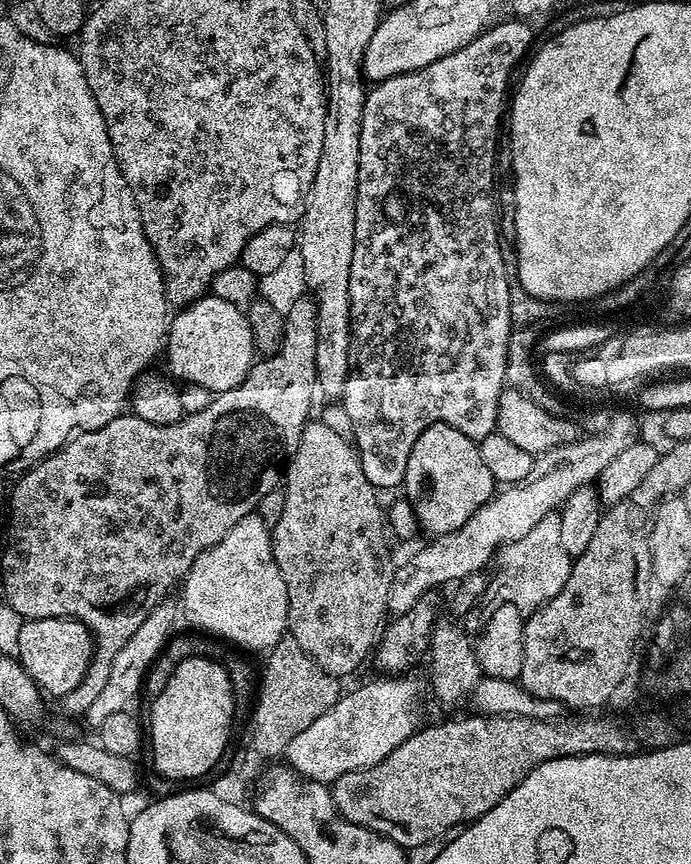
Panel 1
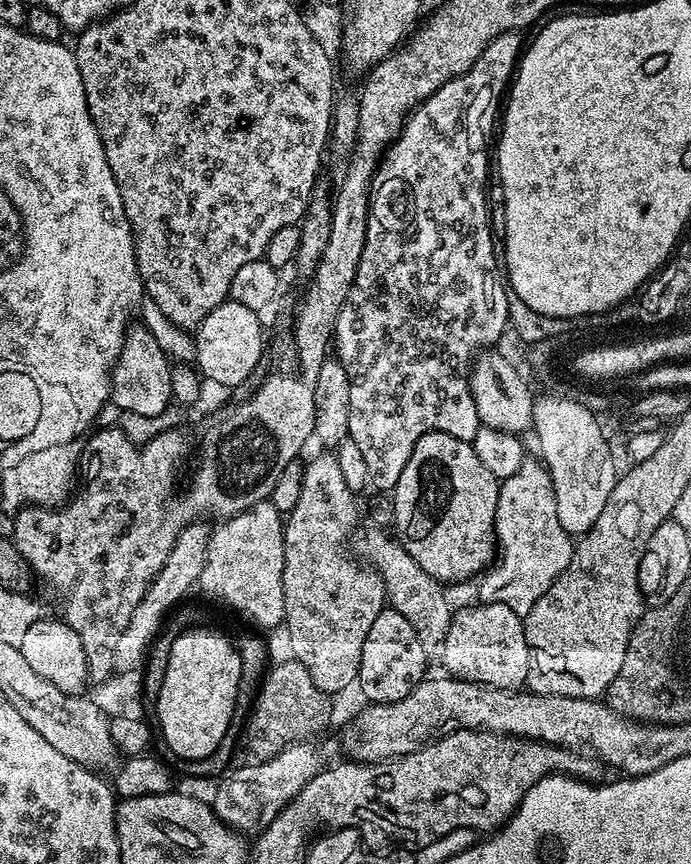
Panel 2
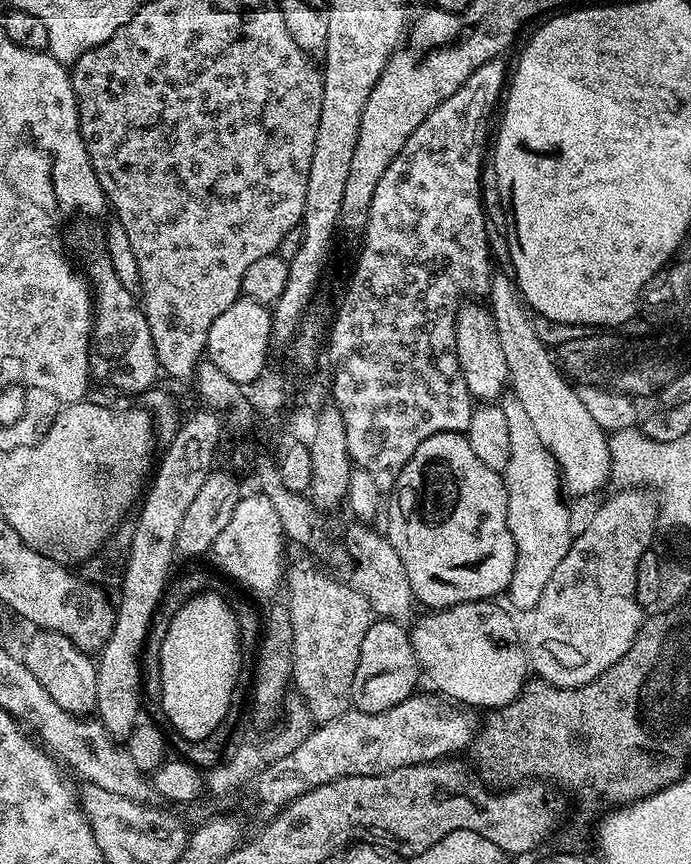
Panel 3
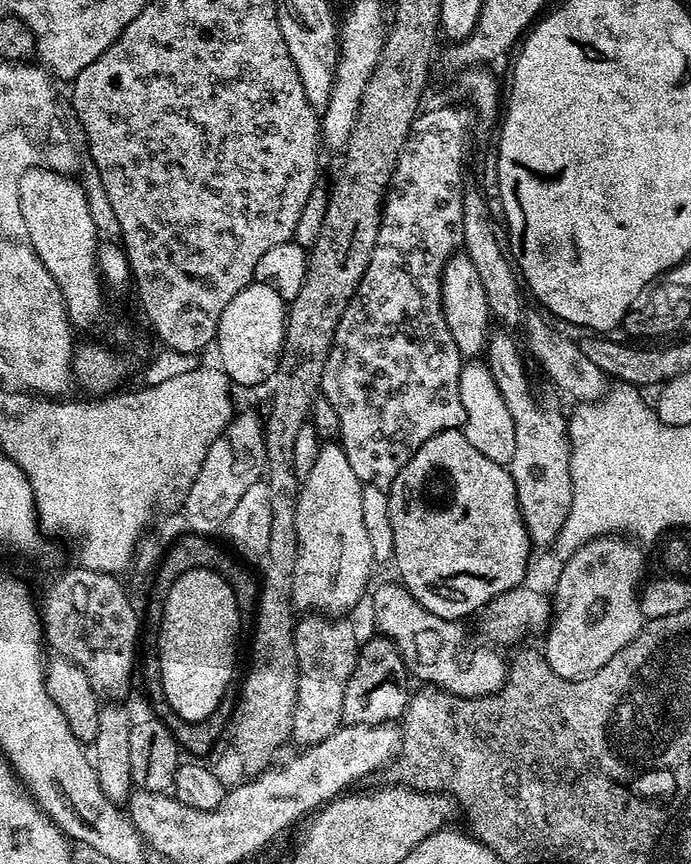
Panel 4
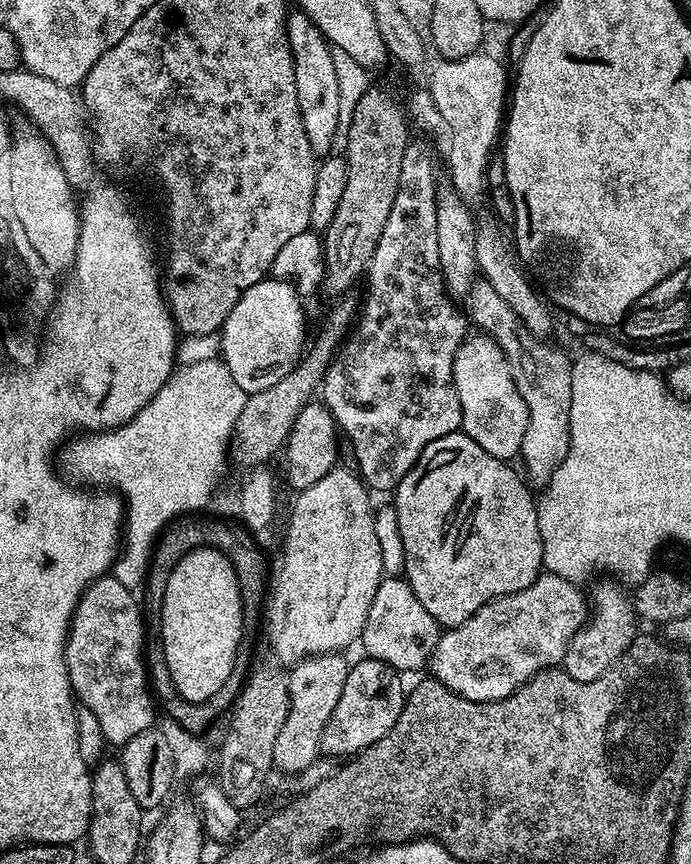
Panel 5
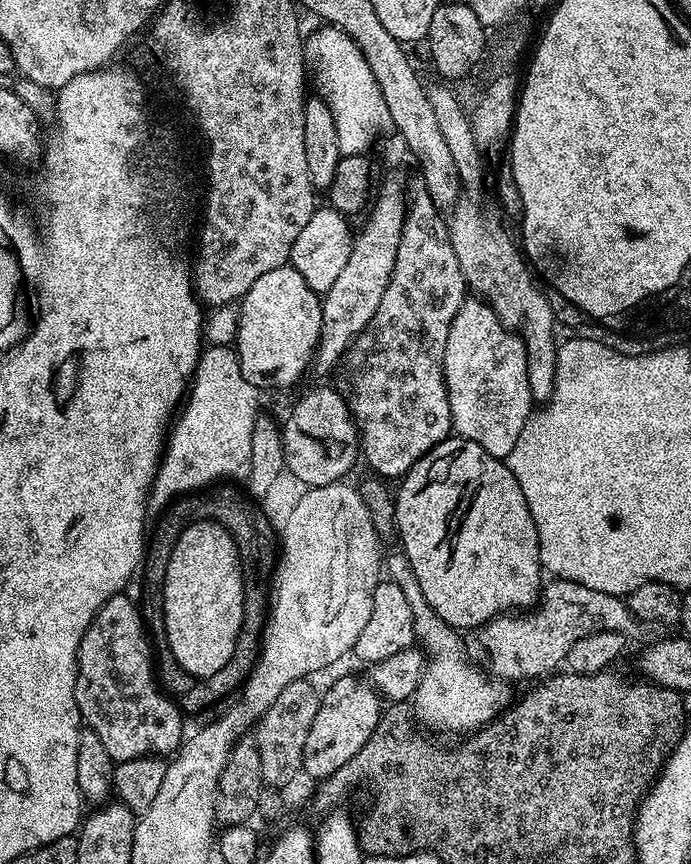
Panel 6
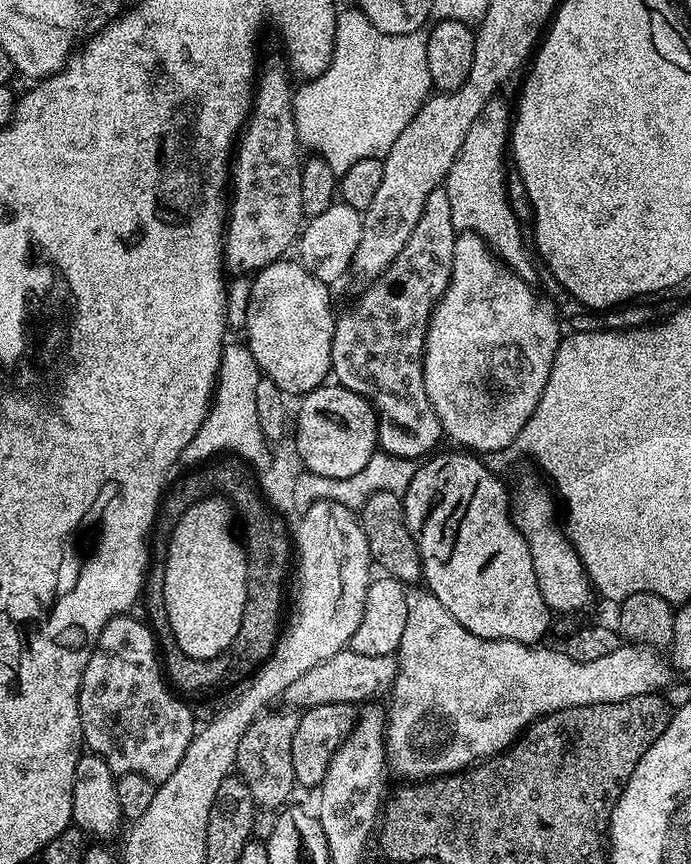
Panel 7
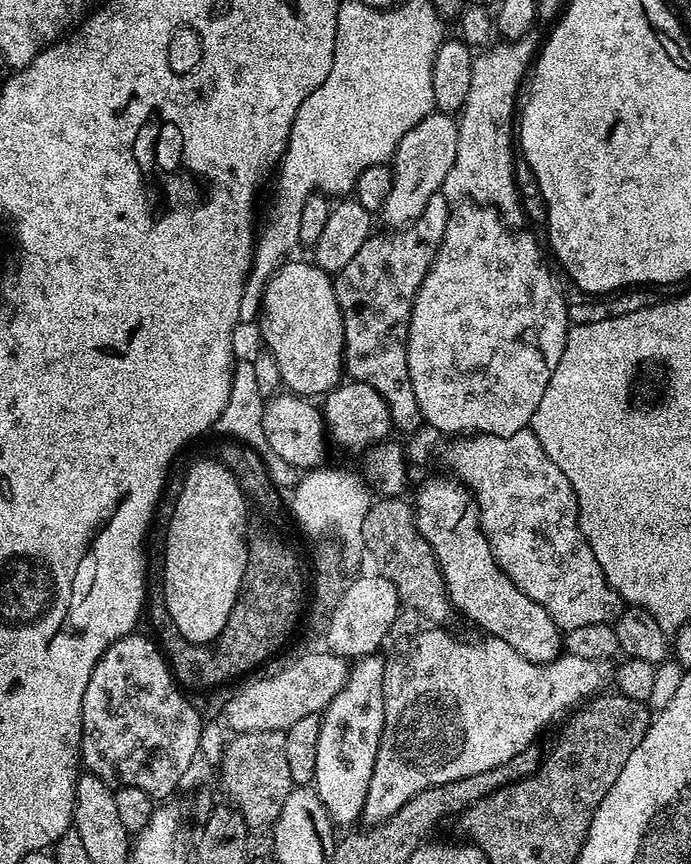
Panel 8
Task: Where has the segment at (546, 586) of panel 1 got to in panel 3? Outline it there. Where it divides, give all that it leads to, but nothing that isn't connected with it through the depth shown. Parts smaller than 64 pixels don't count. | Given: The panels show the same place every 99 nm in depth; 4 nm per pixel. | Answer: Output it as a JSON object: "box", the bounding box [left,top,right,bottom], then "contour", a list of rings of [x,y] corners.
{"box":[498,391,574,614],"contour":[[[505,391],[498,407],[502,414],[506,414],[506,426],[510,430],[510,462],[506,462],[502,475],[508,499],[506,522],[516,547],[516,565],[506,596],[512,599],[514,607],[528,614],[535,609],[538,598],[542,598],[542,589],[546,582],[550,582],[550,574],[554,574],[558,562],[566,558],[566,550],[570,550],[572,545],[574,527],[568,521],[568,508],[564,505],[560,468],[542,439],[538,438],[529,415],[514,392]]]}

